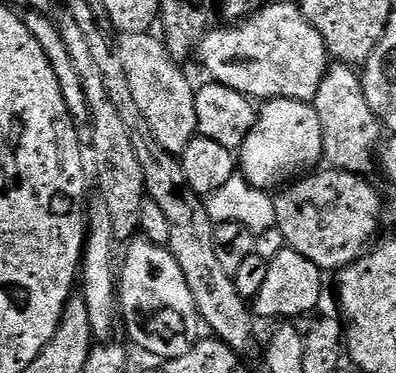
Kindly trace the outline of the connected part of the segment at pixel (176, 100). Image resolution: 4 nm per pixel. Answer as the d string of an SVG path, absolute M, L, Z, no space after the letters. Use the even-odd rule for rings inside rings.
M155 33L120 34L118 45L122 56L122 65L126 68L126 76L130 80L130 88L134 92L134 100L138 108L142 108L142 116L146 116L146 124L150 124L150 132L166 148L166 152L177 156L197 137L196 128L196 90L188 83L181 67L168 54L163 41L155 38Z

